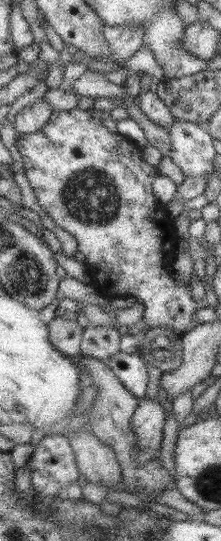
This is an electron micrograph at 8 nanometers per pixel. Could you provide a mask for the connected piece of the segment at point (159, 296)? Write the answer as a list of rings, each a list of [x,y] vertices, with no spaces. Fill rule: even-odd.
[[[74,108],[71,110],[54,110],[50,120],[42,127],[40,132],[34,132],[34,136],[19,135],[19,139],[16,142],[17,148],[20,154],[23,156],[24,164],[28,164],[30,172],[32,172],[32,180],[38,178],[38,180],[48,180],[48,182],[29,182],[38,204],[42,207],[42,210],[52,217],[52,221],[57,227],[62,230],[68,231],[74,238],[76,238],[78,246],[77,251],[82,252],[85,256],[86,264],[89,268],[88,272],[91,276],[91,284],[97,288],[105,297],[115,298],[116,296],[130,295],[136,297],[141,301],[144,306],[143,321],[147,324],[147,328],[151,327],[167,327],[178,332],[187,332],[192,330],[195,326],[193,320],[195,320],[194,314],[199,310],[196,301],[192,297],[192,291],[184,283],[181,283],[176,279],[172,272],[166,270],[166,254],[168,250],[170,252],[176,252],[177,243],[176,234],[173,230],[173,211],[170,206],[164,206],[154,196],[152,183],[154,179],[160,175],[157,171],[157,167],[153,167],[149,163],[146,163],[142,153],[144,149],[137,146],[134,141],[124,137],[118,132],[110,132],[103,124],[102,121],[91,115],[90,110]]]

